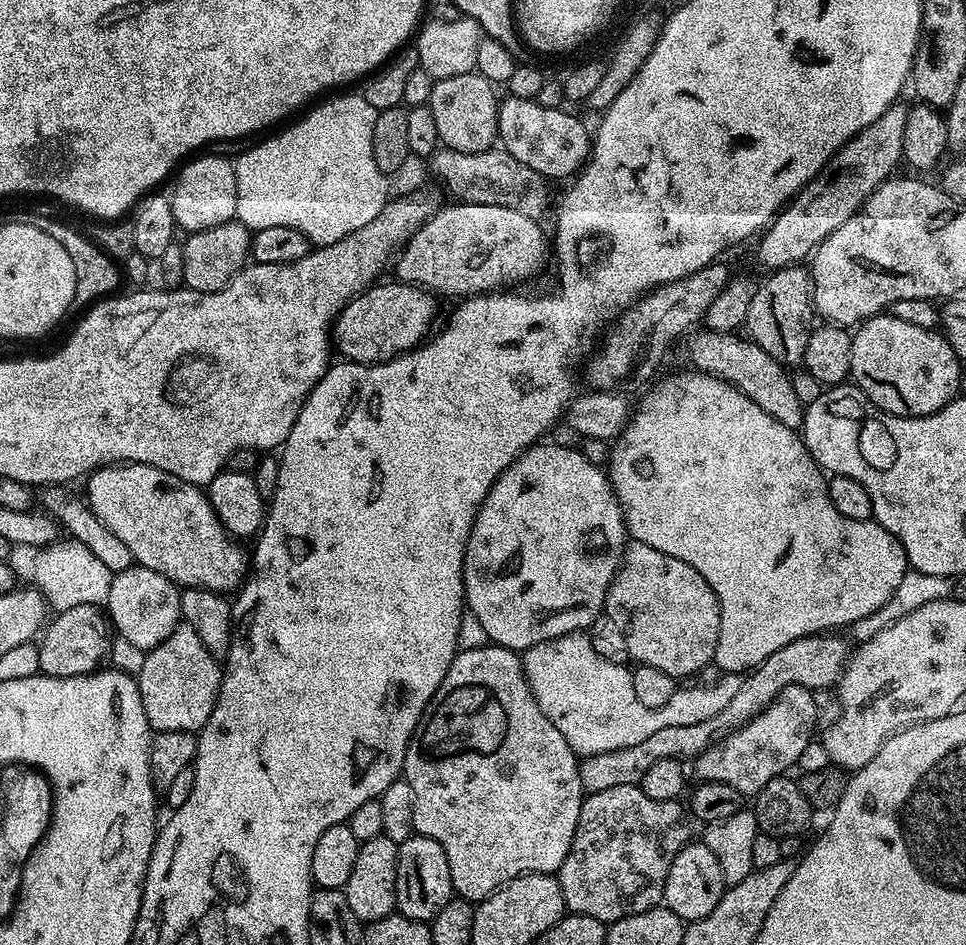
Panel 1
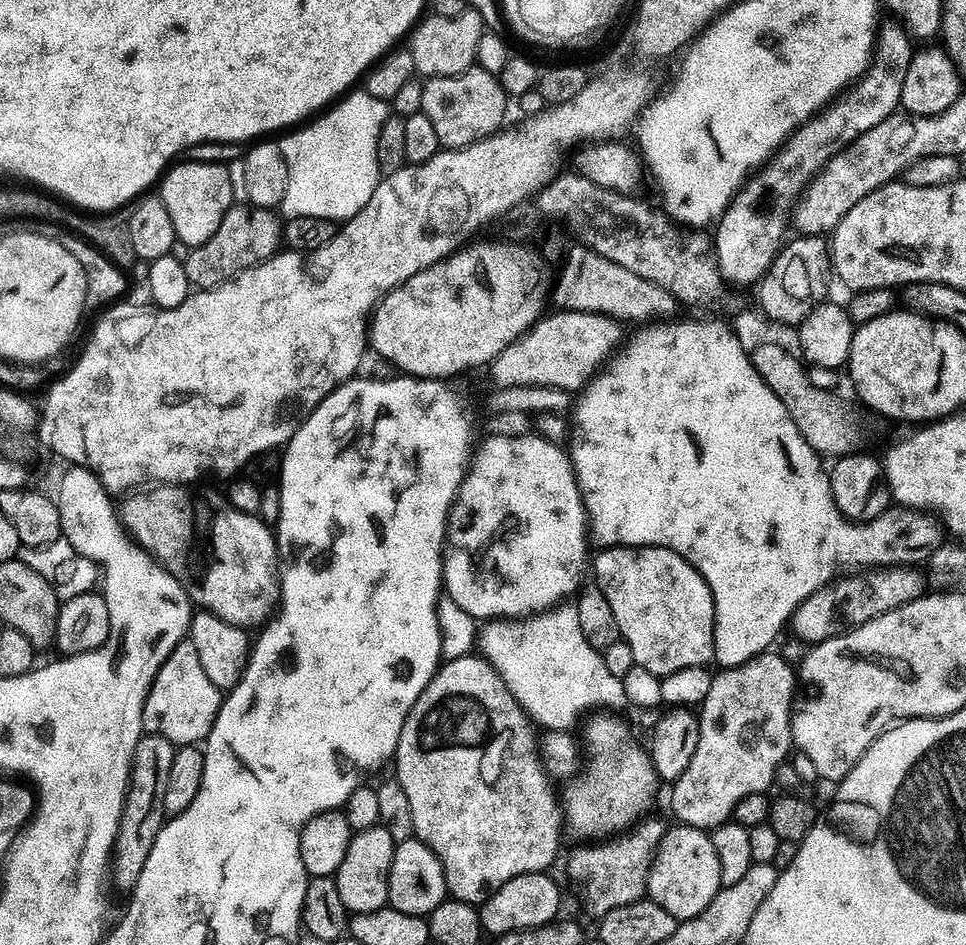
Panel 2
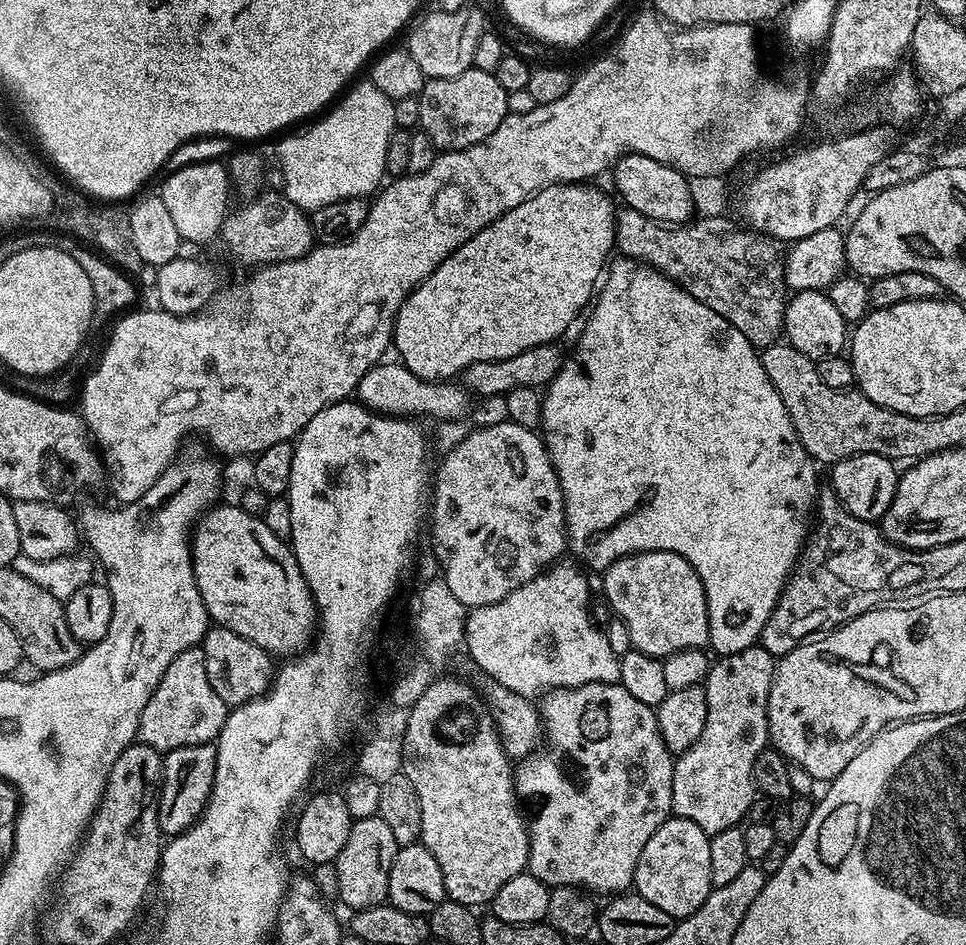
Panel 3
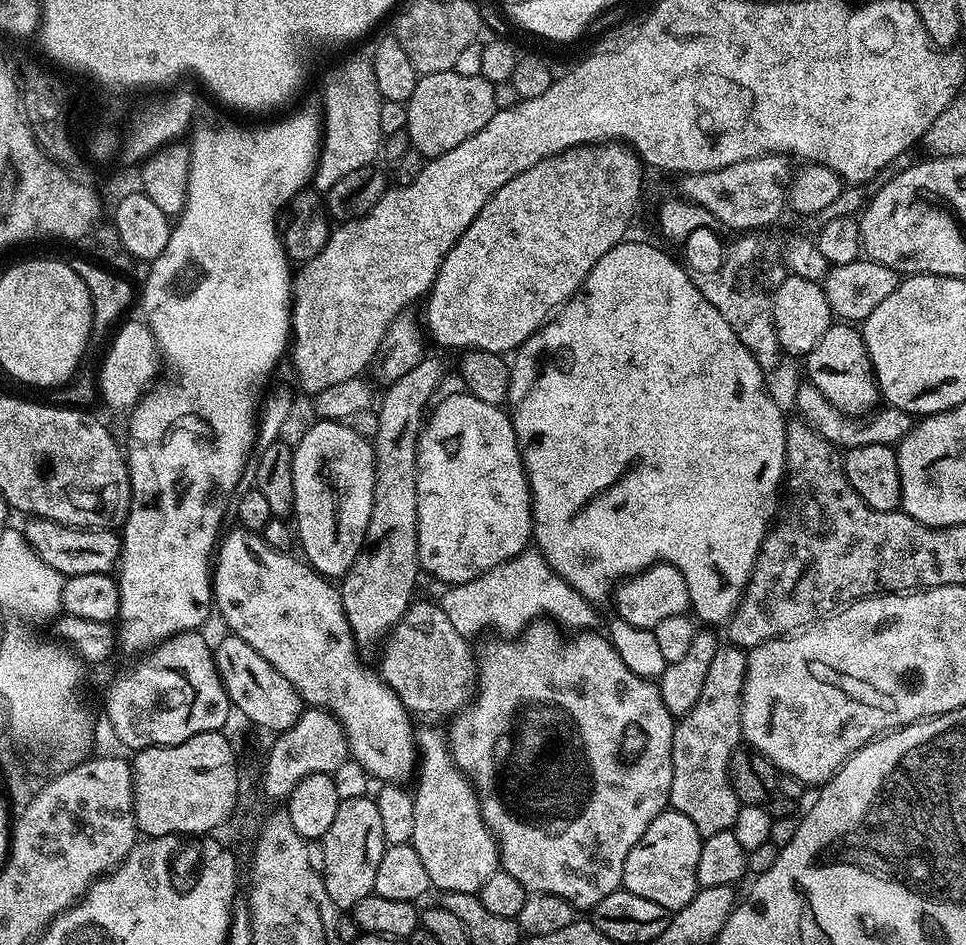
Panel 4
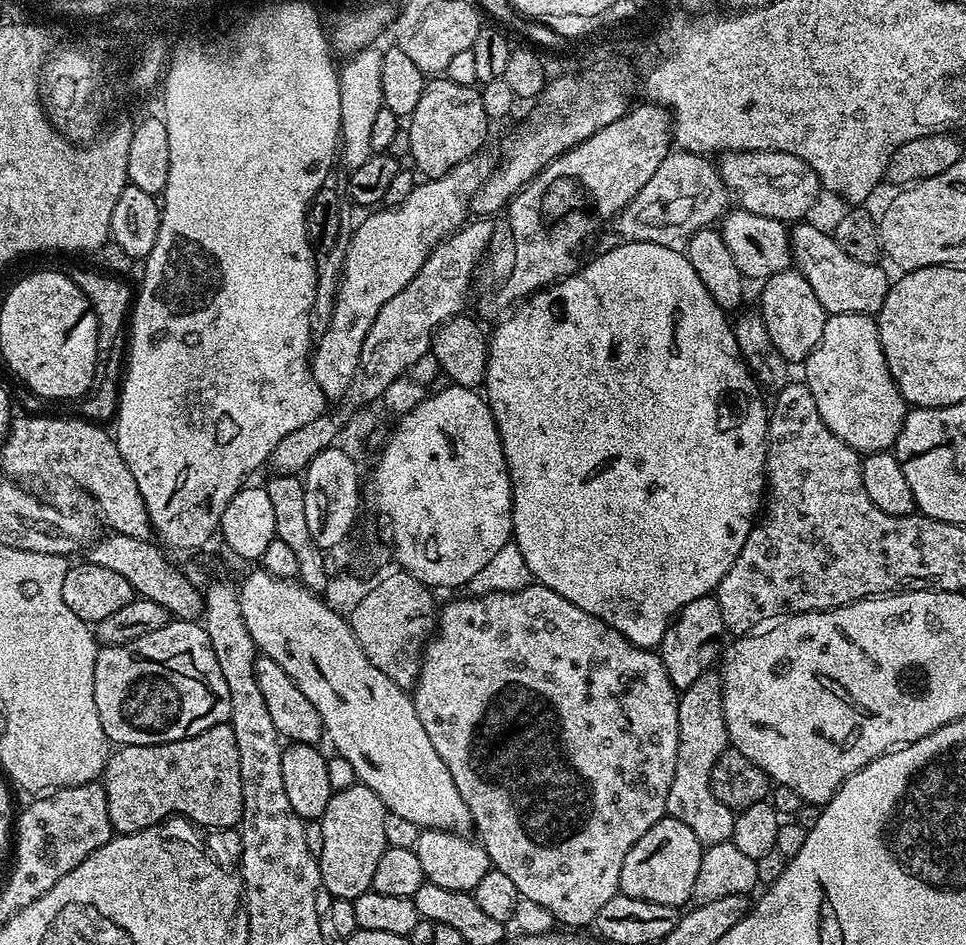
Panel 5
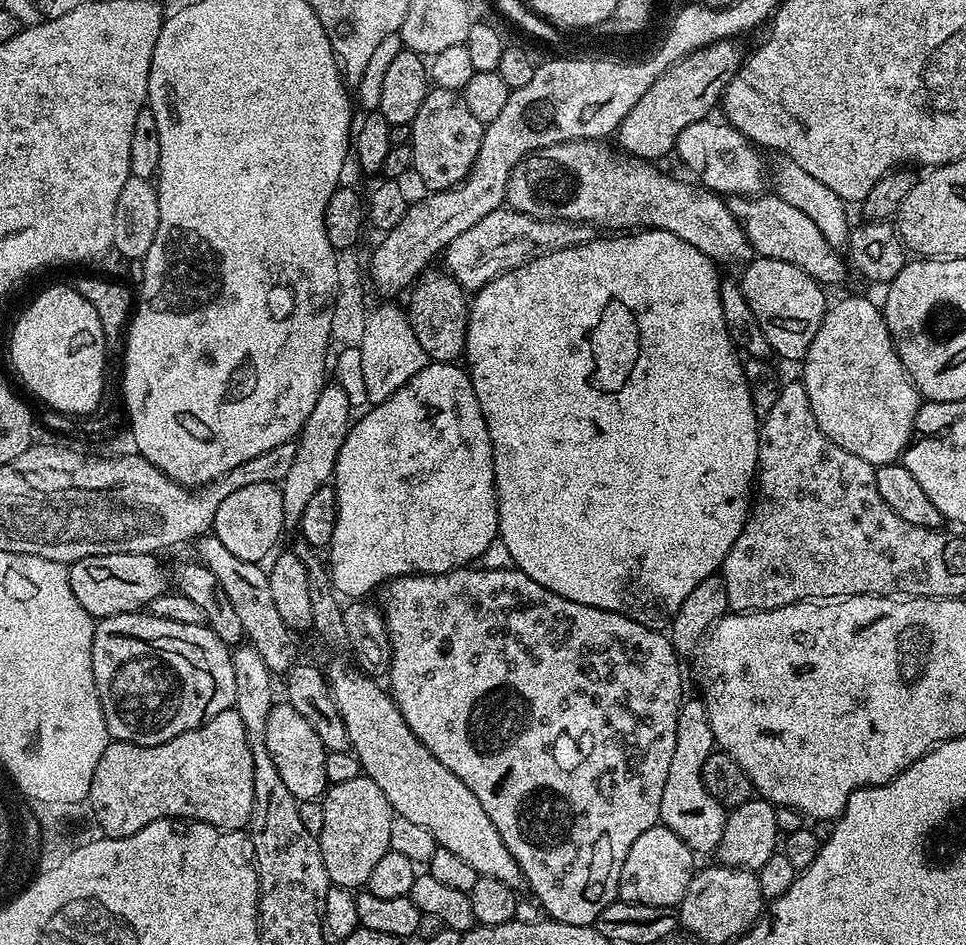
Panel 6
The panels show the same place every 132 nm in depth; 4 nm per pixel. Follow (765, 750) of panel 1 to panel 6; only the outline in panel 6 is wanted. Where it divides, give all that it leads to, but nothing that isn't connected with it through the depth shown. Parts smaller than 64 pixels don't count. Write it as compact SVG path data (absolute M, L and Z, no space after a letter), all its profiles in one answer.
M685 699L678 710L678 730L674 738L674 754L670 758L670 774L666 774L666 787L662 790L659 823L669 828L694 854L715 853L726 830L728 812L706 790L702 782L702 766L716 748L716 739L710 730L710 718L704 701Z

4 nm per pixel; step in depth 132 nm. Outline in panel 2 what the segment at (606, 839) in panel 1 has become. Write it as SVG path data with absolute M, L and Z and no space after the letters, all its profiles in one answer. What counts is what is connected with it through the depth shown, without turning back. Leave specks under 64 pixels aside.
M652 815L637 819L627 830L613 835L616 836L613 840L604 840L601 844L580 844L569 854L568 880L586 915L599 918L610 914L610 910L618 910L618 906L630 906L645 899L652 859L666 829L665 822Z

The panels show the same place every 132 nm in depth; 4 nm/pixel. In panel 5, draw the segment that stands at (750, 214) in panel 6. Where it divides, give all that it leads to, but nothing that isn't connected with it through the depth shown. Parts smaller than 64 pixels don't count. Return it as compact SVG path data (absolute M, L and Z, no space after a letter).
M796 222L790 228L791 263L795 271L801 272L810 282L810 290L822 302L828 314L866 314L879 313L882 302L890 287L890 276L880 269L879 263L867 264L850 258L842 246L838 246L835 235L823 232L807 222Z

